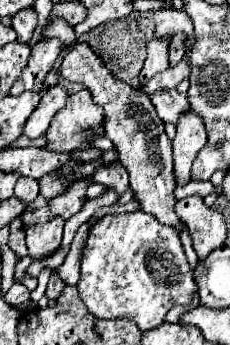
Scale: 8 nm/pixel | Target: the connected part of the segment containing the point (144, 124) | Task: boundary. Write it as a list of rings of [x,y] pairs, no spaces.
[[[54,16],[48,20],[48,24],[40,30],[42,40],[58,38],[62,46],[66,48],[66,56],[60,64],[60,76],[84,84],[90,94],[94,96],[96,104],[100,104],[106,112],[106,136],[114,142],[118,150],[118,160],[122,166],[126,166],[130,174],[130,190],[134,192],[134,200],[140,202],[140,208],[152,216],[156,216],[162,224],[168,224],[182,232],[186,224],[176,216],[174,212],[174,188],[176,180],[172,174],[172,142],[166,138],[164,124],[158,120],[156,108],[146,92],[140,92],[136,88],[130,88],[126,82],[116,78],[108,68],[106,62],[96,56],[96,52],[86,44],[78,42],[74,34],[74,26],[70,26],[62,16]]]

